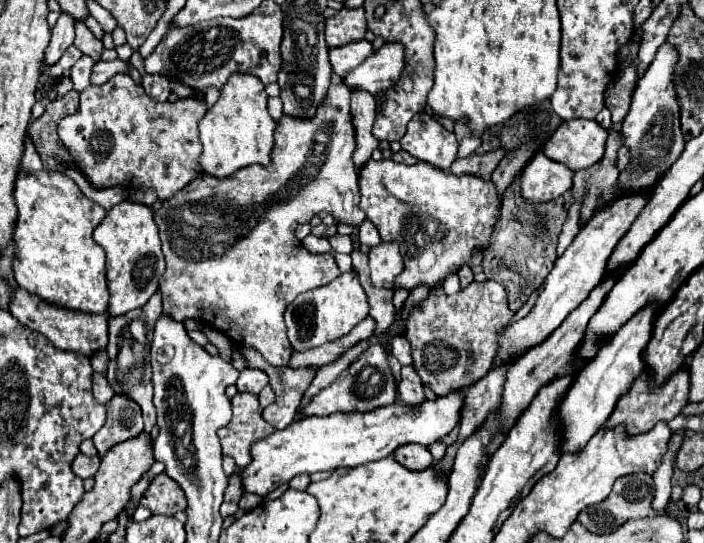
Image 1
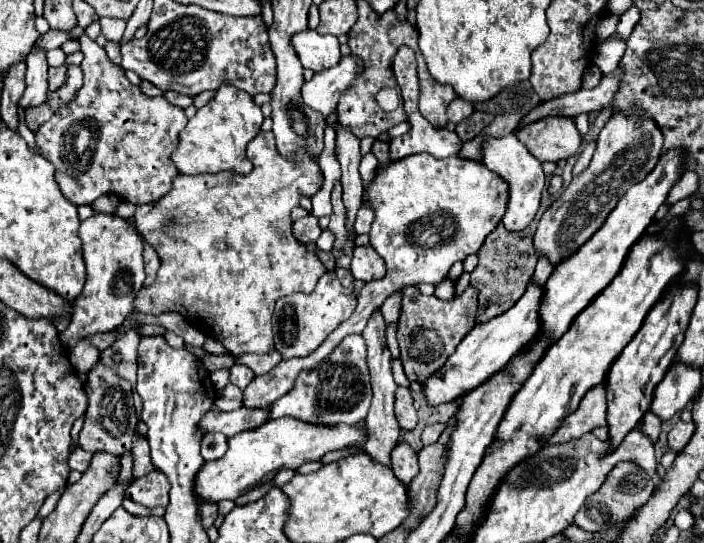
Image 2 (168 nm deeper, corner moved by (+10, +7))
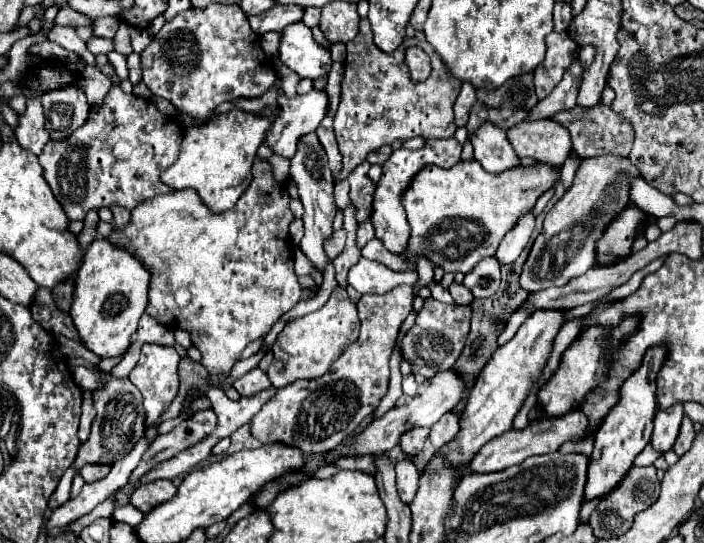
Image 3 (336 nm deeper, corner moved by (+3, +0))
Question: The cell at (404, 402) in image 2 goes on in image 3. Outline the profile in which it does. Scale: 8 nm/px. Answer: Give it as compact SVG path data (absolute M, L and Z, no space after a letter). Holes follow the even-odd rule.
M413 428L401 436L401 448L407 456L415 456L423 450L423 444L429 436L429 428Z

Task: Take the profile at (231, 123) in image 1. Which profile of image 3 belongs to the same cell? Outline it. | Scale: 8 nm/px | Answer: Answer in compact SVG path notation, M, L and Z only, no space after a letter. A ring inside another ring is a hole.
M233 108L225 114L217 114L215 118L211 118L207 126L203 124L199 128L187 128L181 142L179 160L161 174L161 180L175 190L195 188L203 202L207 202L207 206L211 206L211 210L215 212L229 210L243 194L243 190L231 188L247 188L251 182L251 166L269 126L269 118L249 114L241 108Z

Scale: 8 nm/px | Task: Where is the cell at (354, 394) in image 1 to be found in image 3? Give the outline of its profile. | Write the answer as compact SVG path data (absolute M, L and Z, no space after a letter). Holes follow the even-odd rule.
M395 286L387 294L363 294L357 302L361 334L331 364L329 372L315 380L295 380L281 388L267 406L251 420L251 432L263 442L287 442L299 446L307 456L337 448L349 434L375 412L389 384L389 356L397 342L399 328L413 308L413 288Z

